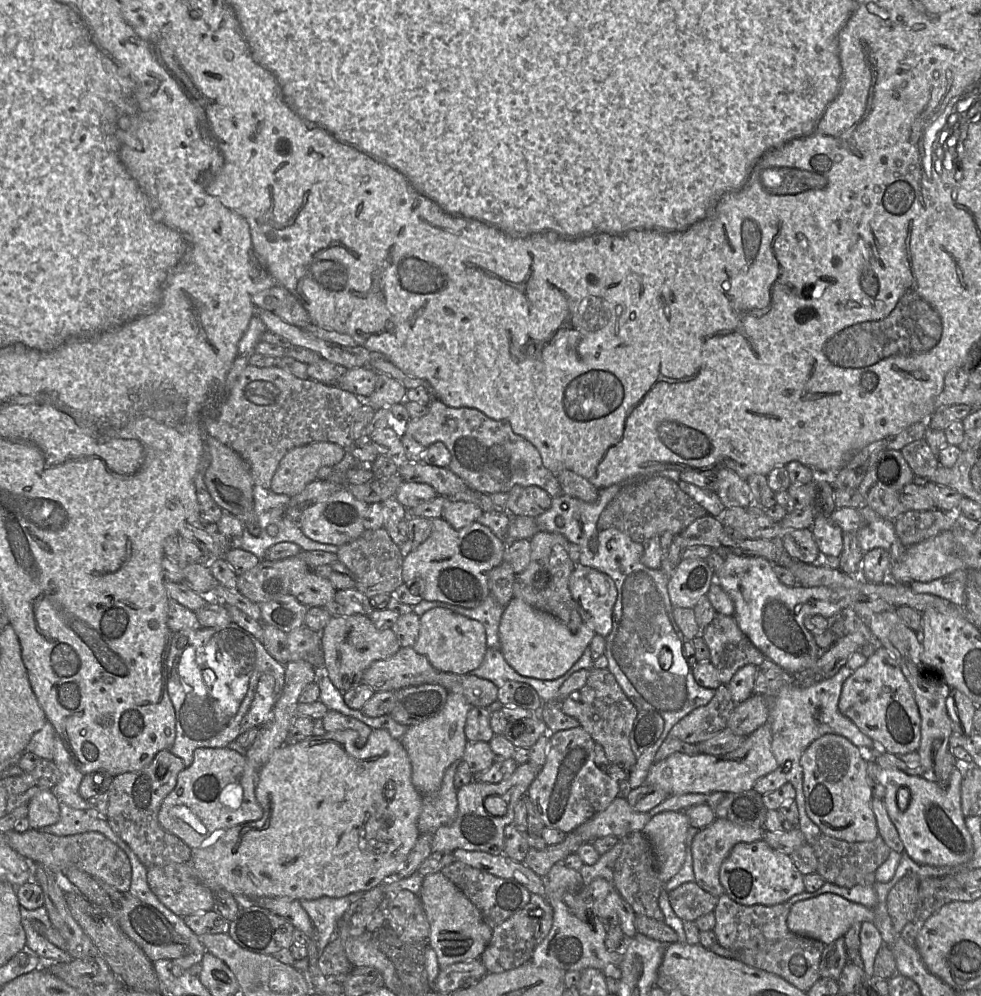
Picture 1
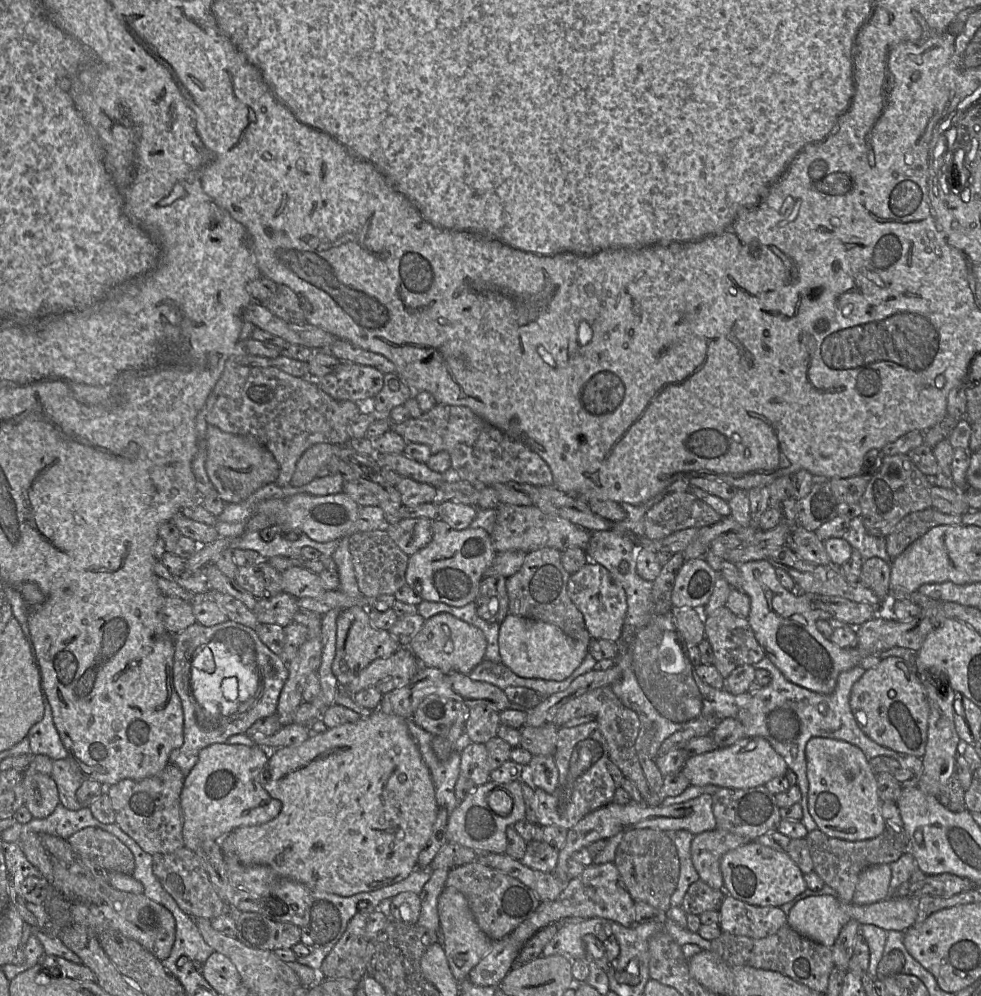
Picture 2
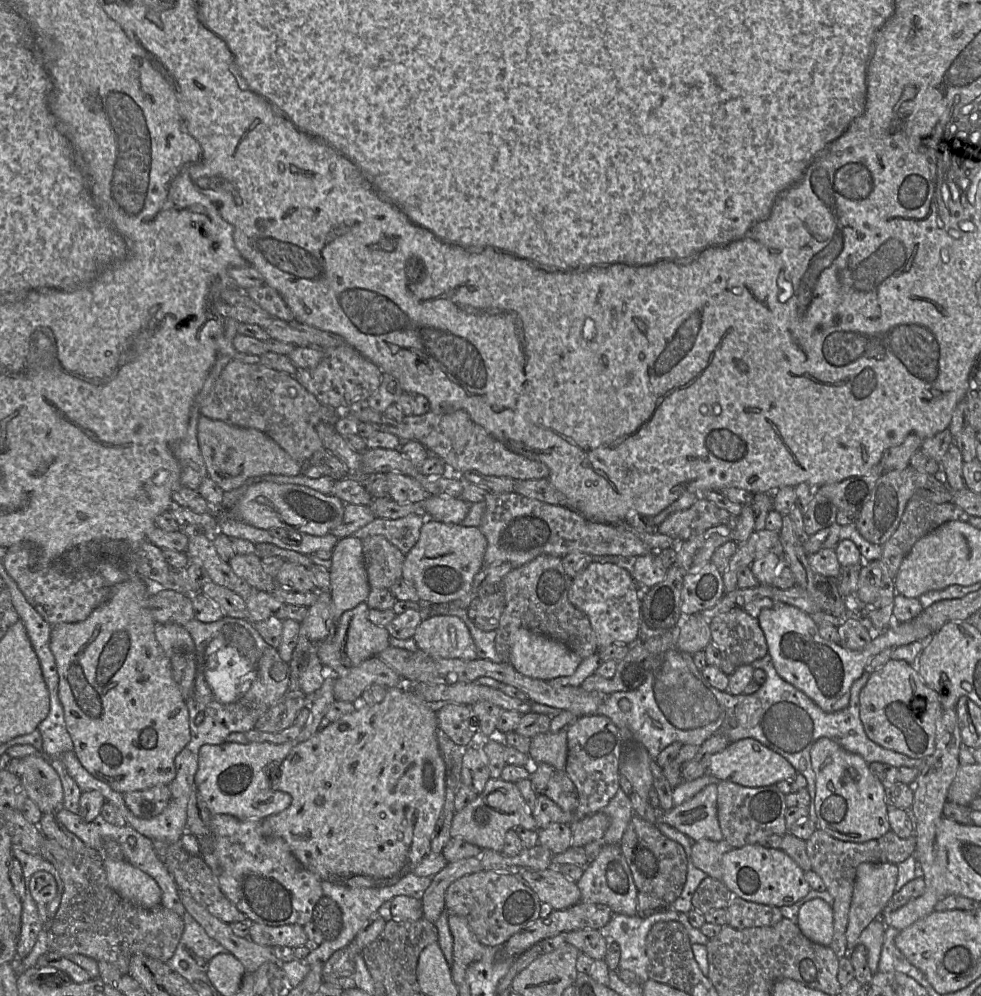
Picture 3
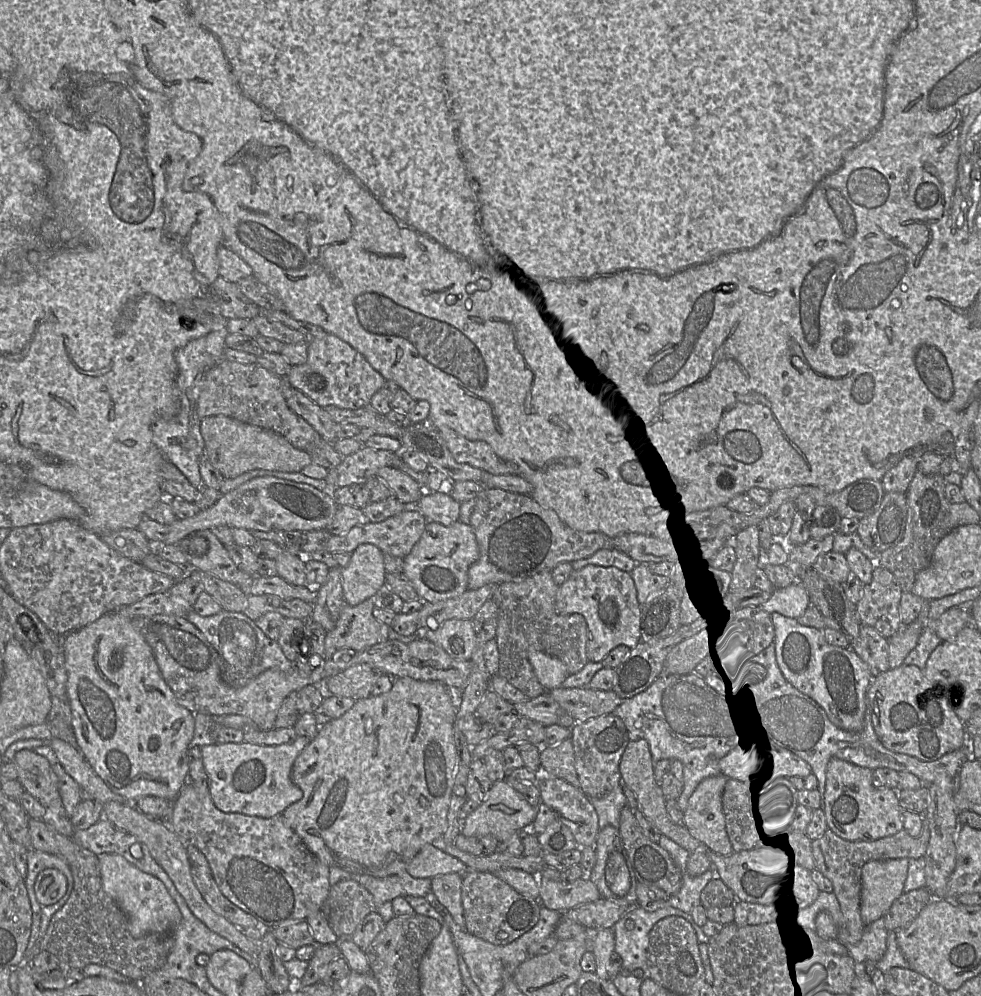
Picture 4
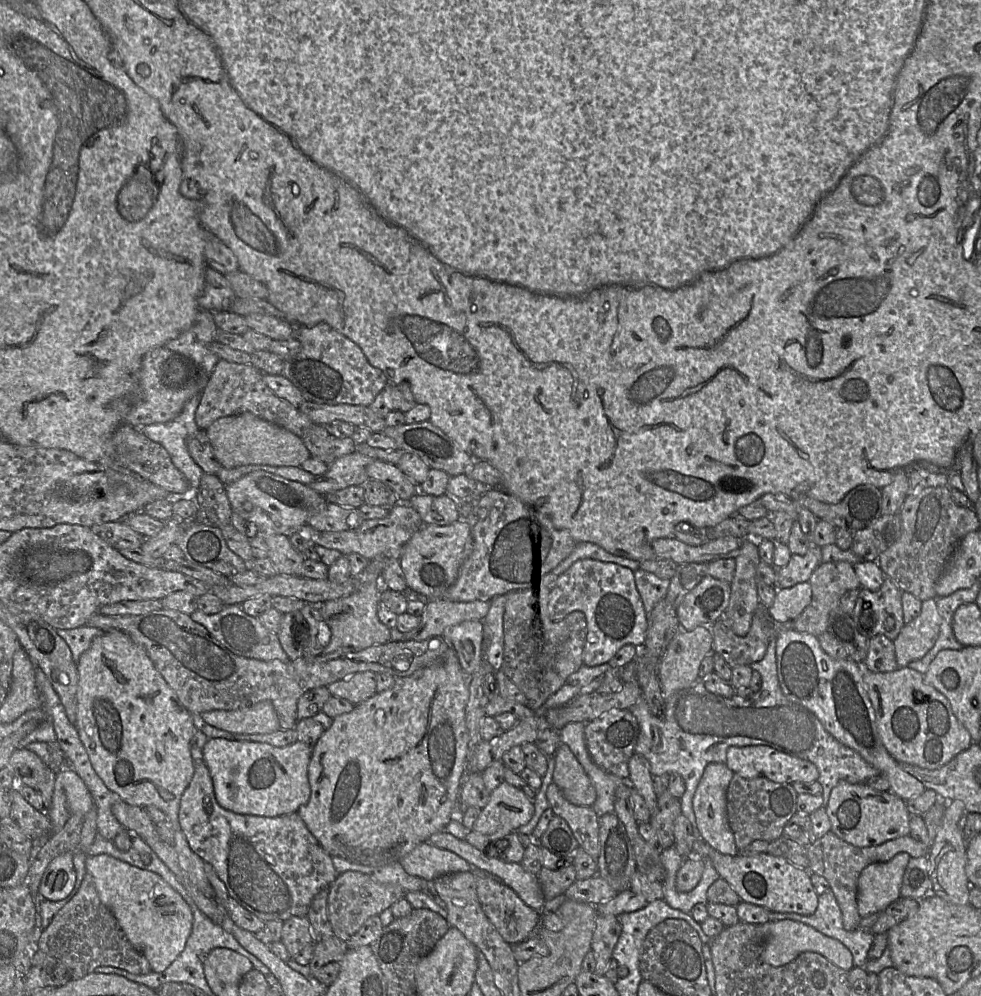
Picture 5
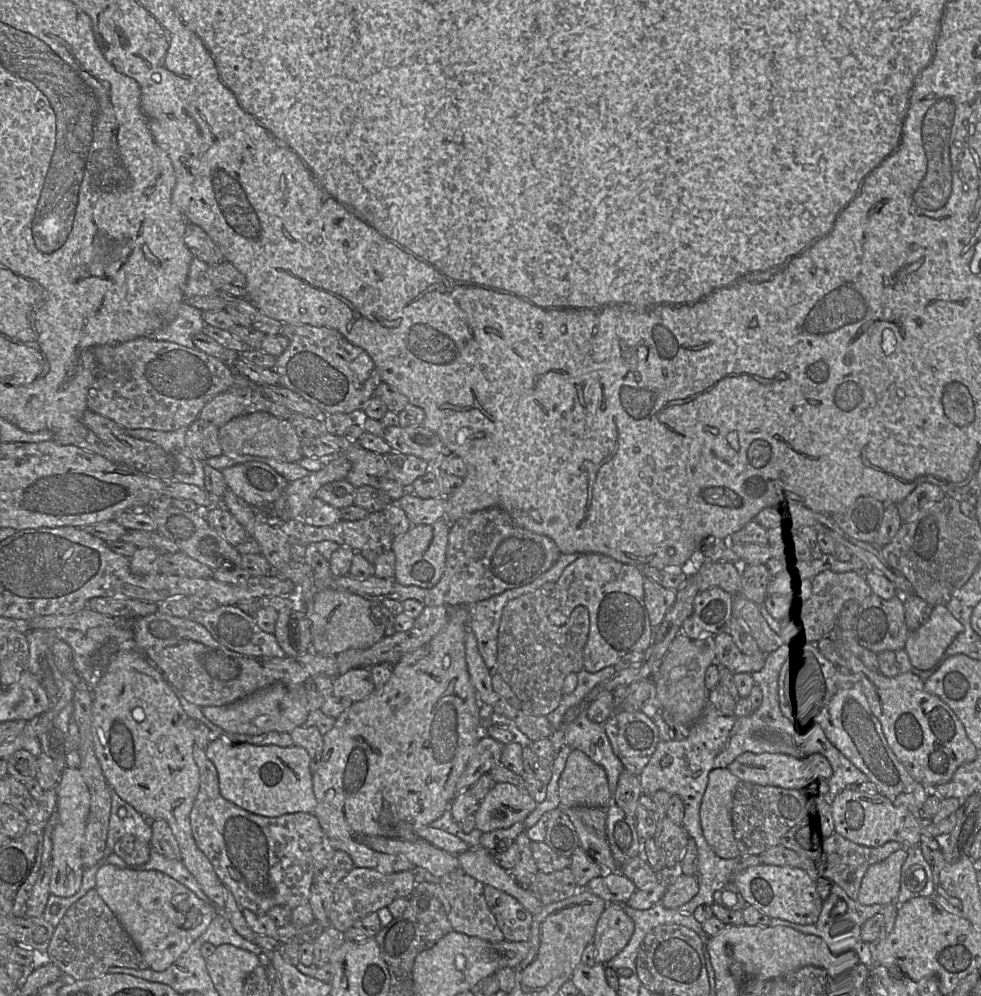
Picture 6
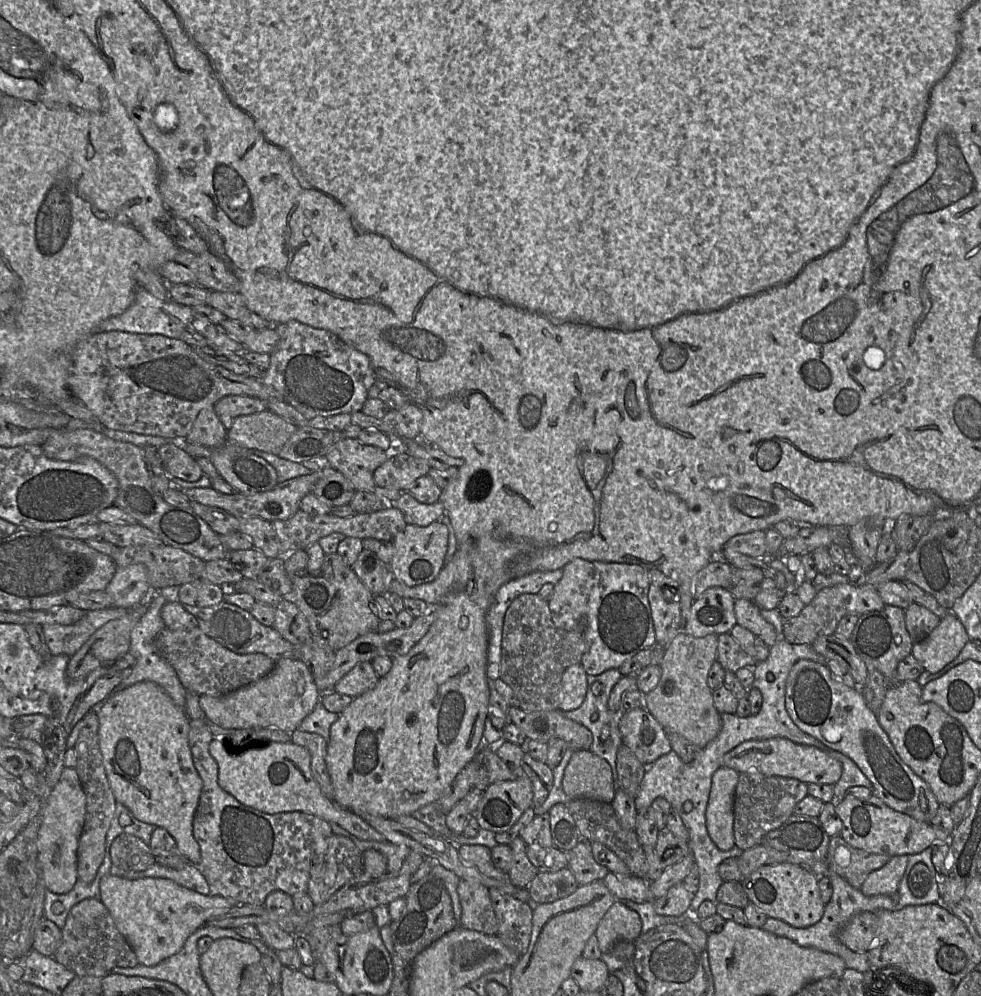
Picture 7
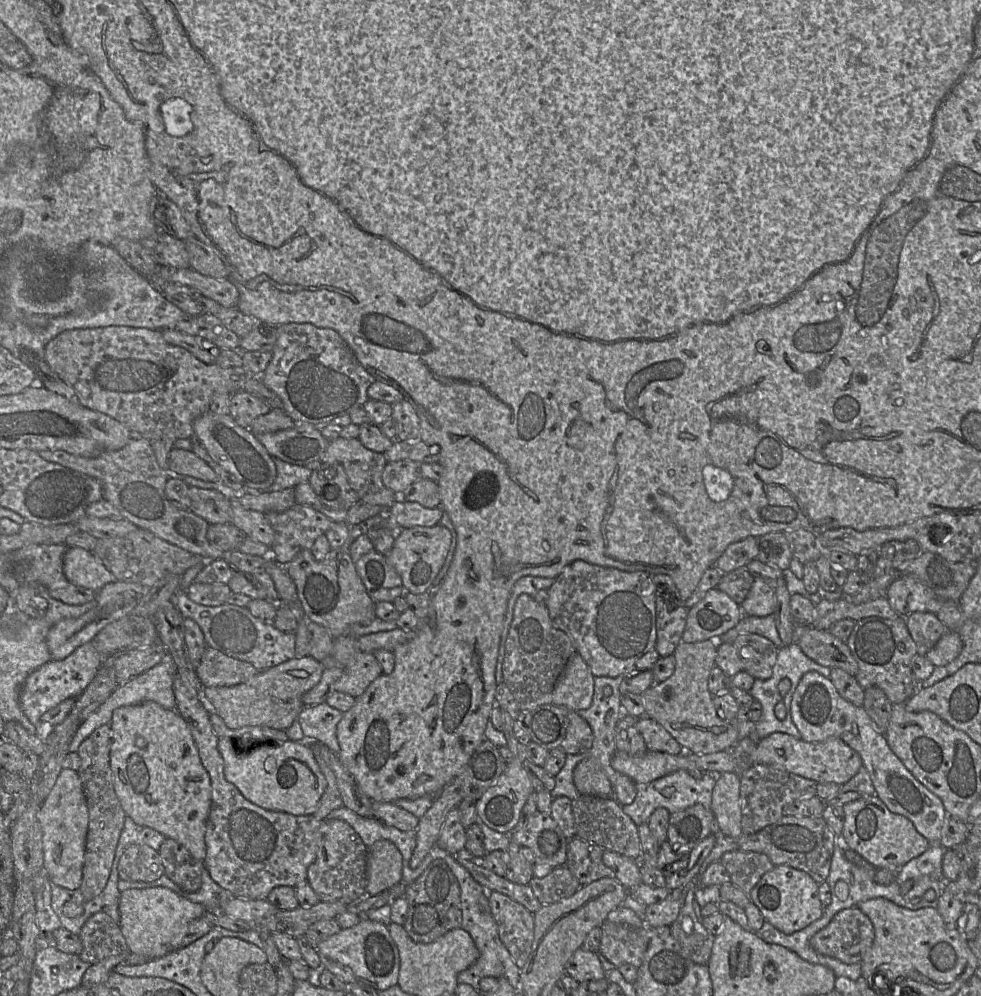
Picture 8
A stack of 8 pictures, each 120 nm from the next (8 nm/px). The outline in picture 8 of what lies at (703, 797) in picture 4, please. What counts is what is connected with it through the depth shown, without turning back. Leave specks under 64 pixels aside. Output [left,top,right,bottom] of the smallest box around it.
[710,772,742,840]

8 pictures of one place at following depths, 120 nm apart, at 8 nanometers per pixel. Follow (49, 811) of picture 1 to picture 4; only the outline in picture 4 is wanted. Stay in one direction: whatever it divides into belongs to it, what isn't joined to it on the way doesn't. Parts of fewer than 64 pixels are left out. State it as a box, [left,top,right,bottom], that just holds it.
[14,750,58,800]

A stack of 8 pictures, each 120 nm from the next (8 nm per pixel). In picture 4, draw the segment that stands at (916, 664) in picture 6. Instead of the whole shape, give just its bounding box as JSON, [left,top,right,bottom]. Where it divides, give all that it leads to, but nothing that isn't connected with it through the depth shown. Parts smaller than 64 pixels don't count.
[888,600,930,669]

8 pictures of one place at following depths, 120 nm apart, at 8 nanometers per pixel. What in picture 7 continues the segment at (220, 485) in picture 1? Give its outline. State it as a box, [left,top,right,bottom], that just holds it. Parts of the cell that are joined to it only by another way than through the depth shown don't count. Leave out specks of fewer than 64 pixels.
[227,410,297,455]

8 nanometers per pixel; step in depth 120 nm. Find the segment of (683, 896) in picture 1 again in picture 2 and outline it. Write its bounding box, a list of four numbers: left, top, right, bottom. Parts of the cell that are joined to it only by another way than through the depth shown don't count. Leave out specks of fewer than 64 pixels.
[681,880,726,916]

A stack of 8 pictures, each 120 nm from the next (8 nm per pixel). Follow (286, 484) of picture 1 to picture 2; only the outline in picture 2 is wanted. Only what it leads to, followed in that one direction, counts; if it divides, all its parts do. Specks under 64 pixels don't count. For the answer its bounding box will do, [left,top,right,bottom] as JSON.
[289,443,341,487]

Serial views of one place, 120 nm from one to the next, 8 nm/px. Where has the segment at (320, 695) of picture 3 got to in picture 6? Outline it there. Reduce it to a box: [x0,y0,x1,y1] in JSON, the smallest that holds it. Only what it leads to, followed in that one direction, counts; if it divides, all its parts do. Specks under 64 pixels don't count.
[205,735,317,817]

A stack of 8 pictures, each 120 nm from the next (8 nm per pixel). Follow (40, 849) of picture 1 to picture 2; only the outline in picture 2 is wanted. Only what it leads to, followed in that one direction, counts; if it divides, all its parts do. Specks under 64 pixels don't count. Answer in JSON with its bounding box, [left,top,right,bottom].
[67,827,134,875]

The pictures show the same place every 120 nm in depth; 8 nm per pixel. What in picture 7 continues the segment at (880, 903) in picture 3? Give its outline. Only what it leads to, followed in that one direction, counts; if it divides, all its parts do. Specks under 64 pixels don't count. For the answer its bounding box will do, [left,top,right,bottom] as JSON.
[860,855,909,896]

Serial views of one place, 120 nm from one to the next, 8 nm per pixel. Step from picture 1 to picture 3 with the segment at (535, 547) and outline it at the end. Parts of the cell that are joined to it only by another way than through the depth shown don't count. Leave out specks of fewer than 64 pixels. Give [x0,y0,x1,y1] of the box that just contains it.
[495,555,597,663]

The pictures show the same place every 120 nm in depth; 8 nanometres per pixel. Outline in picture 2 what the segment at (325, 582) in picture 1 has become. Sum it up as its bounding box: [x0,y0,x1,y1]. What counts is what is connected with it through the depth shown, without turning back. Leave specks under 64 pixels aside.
[282,567,325,598]

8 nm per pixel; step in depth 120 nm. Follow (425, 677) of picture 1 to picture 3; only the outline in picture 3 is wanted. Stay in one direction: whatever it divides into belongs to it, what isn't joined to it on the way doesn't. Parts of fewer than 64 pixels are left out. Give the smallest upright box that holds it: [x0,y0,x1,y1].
[333,656,403,704]

